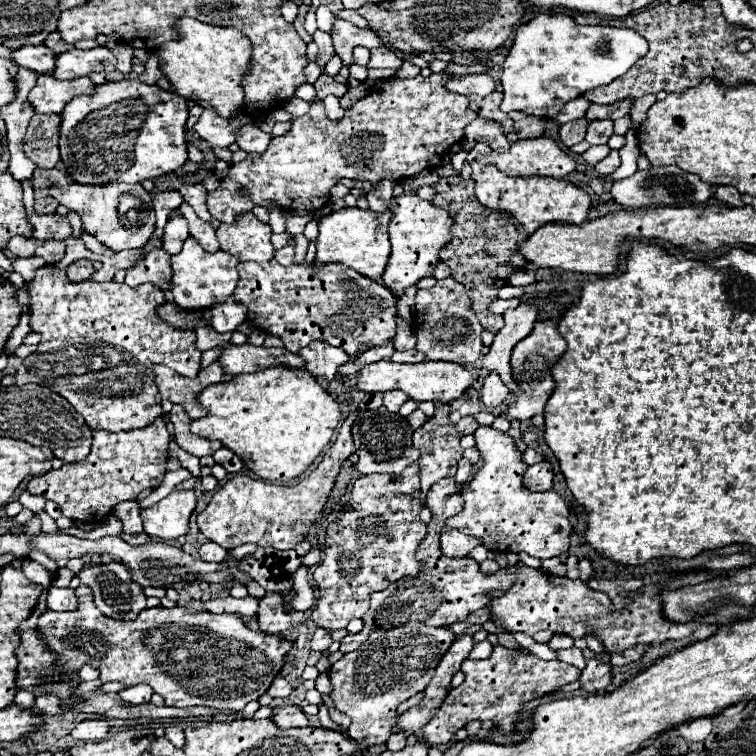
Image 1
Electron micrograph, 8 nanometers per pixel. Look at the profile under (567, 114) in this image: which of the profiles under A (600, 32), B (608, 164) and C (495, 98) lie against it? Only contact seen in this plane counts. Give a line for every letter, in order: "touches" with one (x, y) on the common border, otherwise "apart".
A: touches (565, 103)
B: apart
C: apart

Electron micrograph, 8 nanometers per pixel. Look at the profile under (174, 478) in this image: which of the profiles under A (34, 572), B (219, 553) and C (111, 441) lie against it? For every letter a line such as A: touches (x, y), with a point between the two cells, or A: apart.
A: apart
B: apart
C: touches (164, 473)

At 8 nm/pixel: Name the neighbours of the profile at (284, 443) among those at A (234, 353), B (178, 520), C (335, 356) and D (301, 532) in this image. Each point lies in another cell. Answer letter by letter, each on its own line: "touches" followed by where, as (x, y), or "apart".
A: touches (270, 367)
B: apart
C: touches (311, 373)
D: touches (263, 478)

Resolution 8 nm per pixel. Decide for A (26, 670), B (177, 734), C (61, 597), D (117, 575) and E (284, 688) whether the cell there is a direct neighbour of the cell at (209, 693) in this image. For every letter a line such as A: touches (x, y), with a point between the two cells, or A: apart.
A: touches (48, 648)
B: apart
C: touches (68, 610)
D: touches (104, 613)
E: touches (272, 681)

